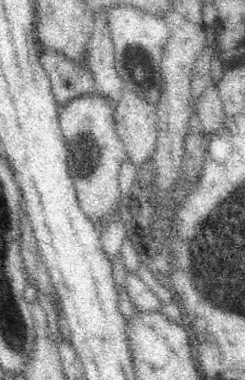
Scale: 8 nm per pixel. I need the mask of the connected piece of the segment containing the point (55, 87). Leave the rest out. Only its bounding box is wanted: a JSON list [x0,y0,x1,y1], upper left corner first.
[39,50,95,108]

